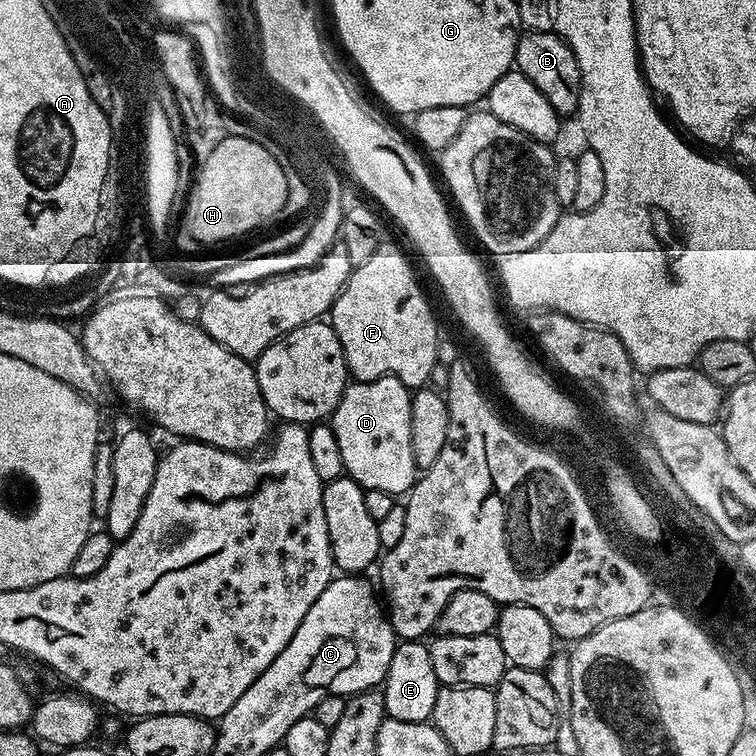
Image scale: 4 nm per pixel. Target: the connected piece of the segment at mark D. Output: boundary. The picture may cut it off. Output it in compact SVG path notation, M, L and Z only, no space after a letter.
M383 376L377 380L362 380L349 383L344 389L338 406L332 411L330 423L338 438L338 450L342 454L345 473L366 490L386 490L394 498L411 492L418 479L414 462L414 449L410 447L410 410L413 393L397 376Z

